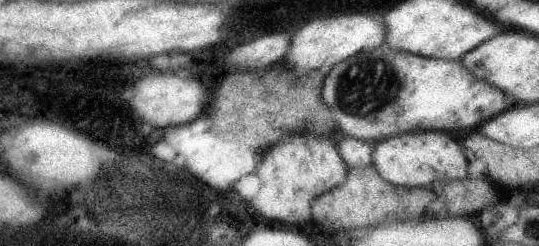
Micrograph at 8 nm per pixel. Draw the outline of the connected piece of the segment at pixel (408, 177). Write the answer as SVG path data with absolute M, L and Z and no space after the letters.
M416 132L382 139L372 145L371 165L384 182L394 186L426 187L434 180L463 179L467 176L468 161L462 154L462 144L451 140L444 132Z

